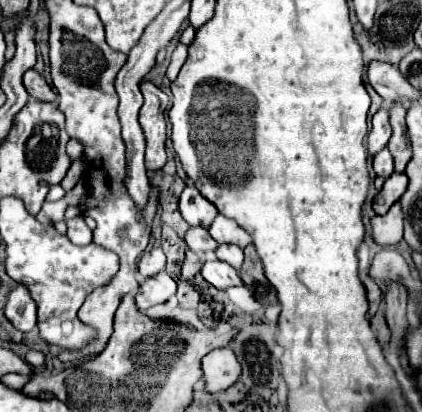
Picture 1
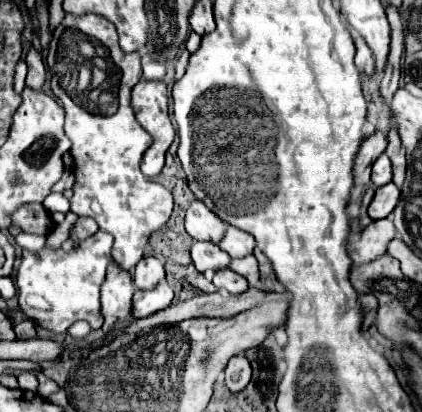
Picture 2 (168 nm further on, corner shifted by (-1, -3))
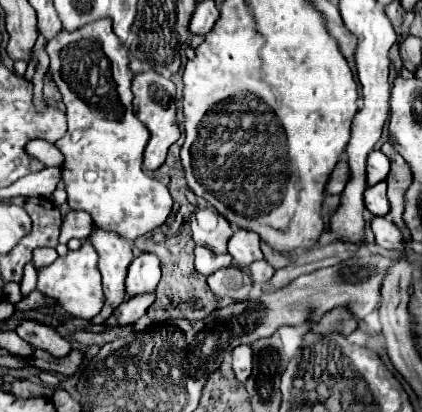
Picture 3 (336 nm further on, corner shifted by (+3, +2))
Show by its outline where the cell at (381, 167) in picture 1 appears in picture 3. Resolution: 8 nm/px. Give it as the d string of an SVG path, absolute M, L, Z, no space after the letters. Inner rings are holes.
M371 151L367 157L367 183L377 185L387 179L389 159L381 151Z

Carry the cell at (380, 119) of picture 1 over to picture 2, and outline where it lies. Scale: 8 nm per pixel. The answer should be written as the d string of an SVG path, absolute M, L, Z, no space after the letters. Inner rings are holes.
M375 132L371 134L359 148L359 154L355 158L355 186L369 184L371 176L371 166L377 160L379 154L383 154L387 148L387 134L385 132Z

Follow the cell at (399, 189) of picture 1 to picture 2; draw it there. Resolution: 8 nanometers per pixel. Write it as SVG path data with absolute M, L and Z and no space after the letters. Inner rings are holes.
M393 182L377 188L377 192L375 192L375 196L373 196L371 204L369 204L369 216L373 220L387 218L393 212L393 208L397 206L399 196L401 196L401 190Z

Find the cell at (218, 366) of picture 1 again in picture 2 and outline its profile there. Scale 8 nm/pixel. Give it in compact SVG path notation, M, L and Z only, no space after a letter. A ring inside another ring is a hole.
M233 356L233 358L227 362L223 374L225 374L225 386L227 386L231 392L235 392L235 394L241 392L241 390L249 384L249 380L251 380L249 360L247 360L245 356Z

